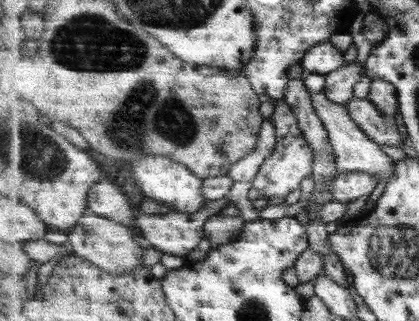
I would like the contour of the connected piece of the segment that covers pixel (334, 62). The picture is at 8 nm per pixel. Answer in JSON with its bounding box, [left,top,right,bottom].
[301,42,344,76]

